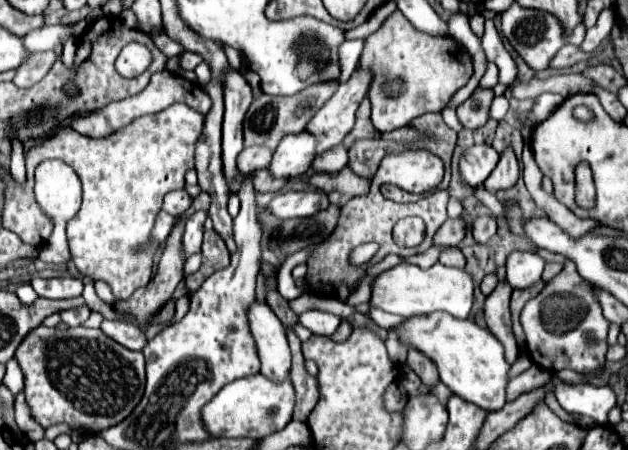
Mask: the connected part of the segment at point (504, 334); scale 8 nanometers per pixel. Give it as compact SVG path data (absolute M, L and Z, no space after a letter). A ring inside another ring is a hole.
M499 281L495 291L485 301L485 321L489 331L503 343L505 355L509 363L515 363L519 355L517 341L511 331L511 315L509 315L509 297L511 297L511 285L505 281Z

